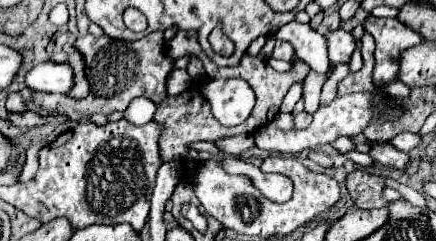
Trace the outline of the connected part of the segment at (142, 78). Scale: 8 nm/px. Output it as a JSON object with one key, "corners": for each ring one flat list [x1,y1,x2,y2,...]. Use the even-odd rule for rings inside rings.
{"corners":[[154,31,140,41,118,41,110,37,78,37,76,49,84,55,86,77,90,81,90,95,86,99,72,99,61,94,31,91,30,101,42,109,42,113,60,113,68,119,78,119,82,113,124,111,132,99,148,97,160,103,166,97,166,77,172,71,172,59,164,53,162,31]]}

